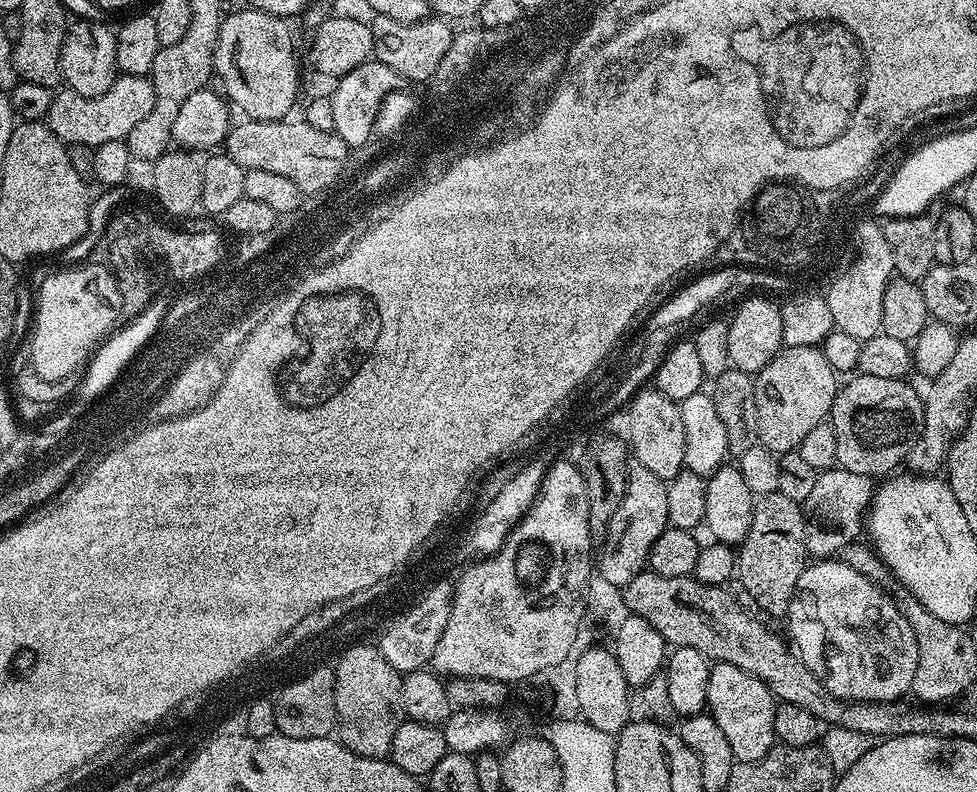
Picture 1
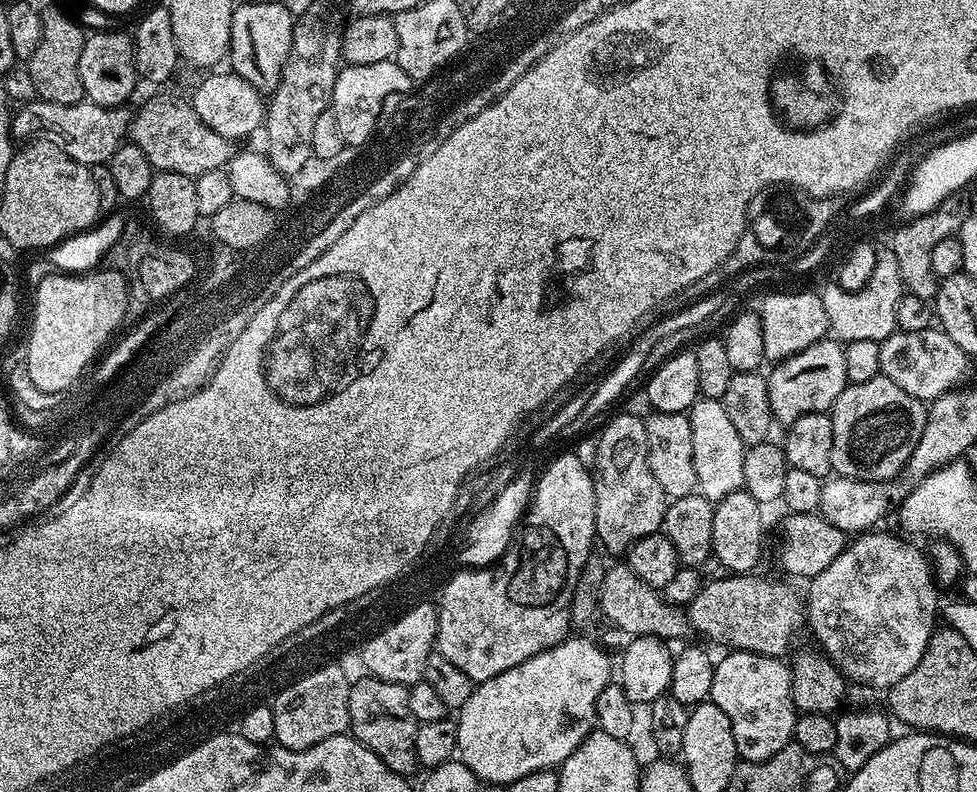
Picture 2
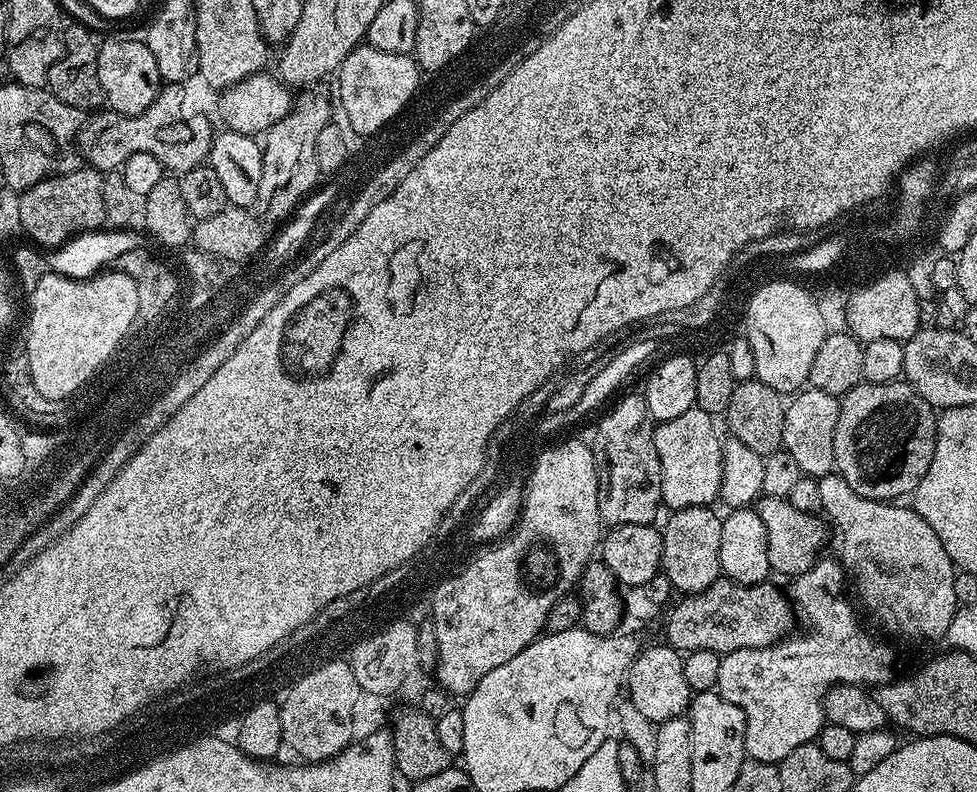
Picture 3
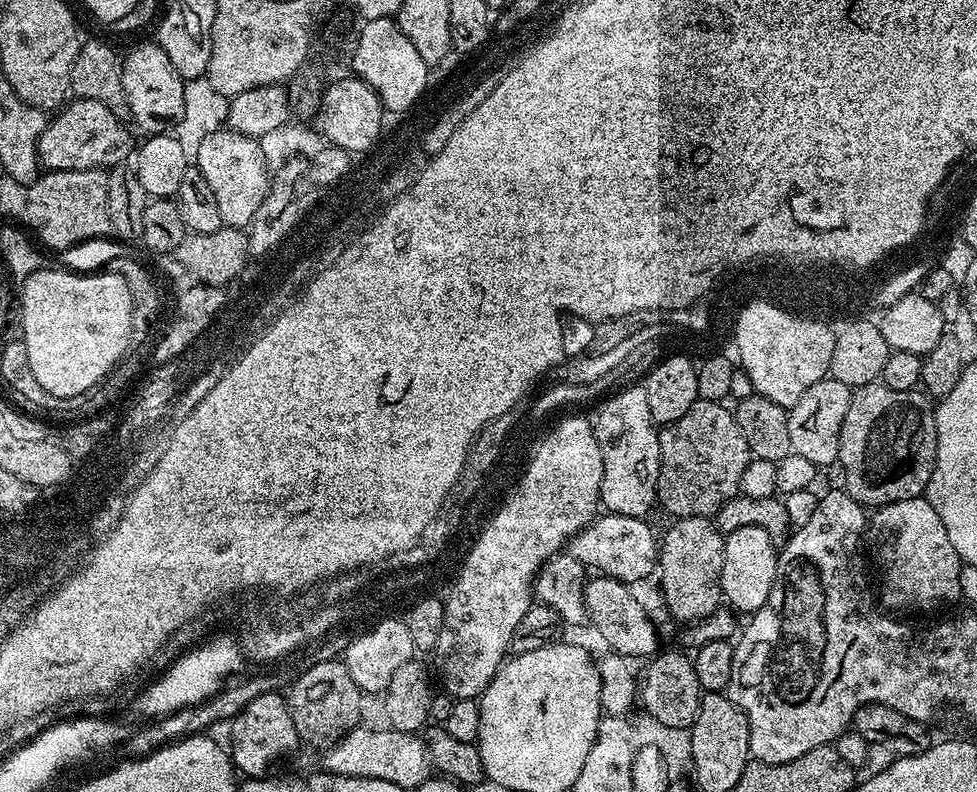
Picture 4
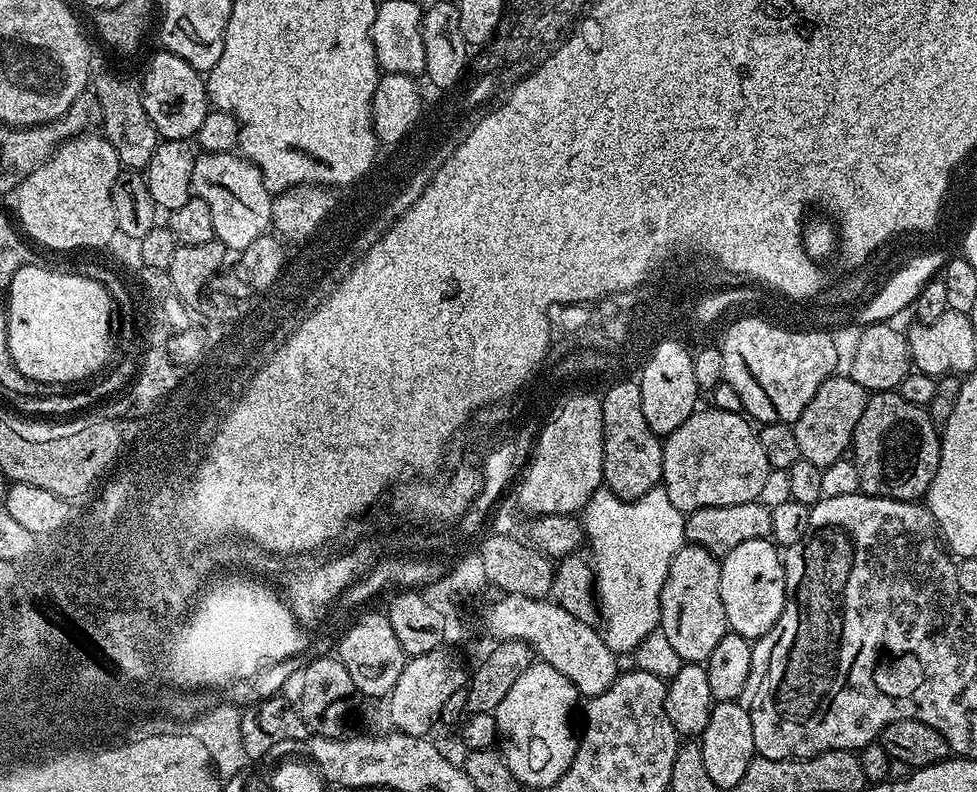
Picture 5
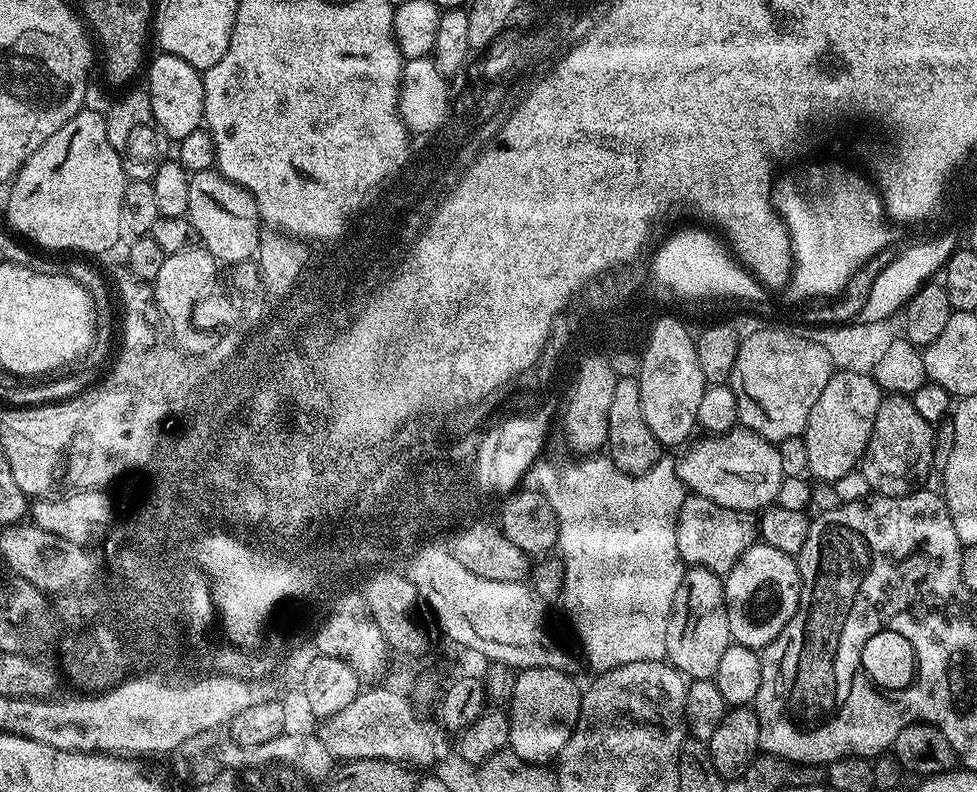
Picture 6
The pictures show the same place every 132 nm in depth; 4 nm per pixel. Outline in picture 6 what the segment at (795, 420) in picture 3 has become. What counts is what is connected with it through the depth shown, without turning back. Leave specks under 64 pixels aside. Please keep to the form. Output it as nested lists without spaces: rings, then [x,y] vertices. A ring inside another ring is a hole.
[[[833,371],[818,402],[814,402],[814,410],[810,410],[803,435],[808,472],[816,475],[817,481],[840,482],[836,480],[857,471],[860,461],[864,459],[864,451],[868,448],[881,399],[882,389],[876,384],[875,375]]]

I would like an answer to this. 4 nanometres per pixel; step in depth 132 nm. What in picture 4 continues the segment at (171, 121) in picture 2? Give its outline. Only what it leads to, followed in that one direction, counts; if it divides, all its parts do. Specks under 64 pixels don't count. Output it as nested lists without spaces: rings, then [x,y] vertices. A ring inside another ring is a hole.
[[[73,99],[67,106],[61,107],[49,119],[46,130],[42,130],[40,140],[36,143],[39,163],[49,172],[73,172],[91,168],[108,170],[113,165],[123,165],[134,152],[132,136],[128,133],[129,125],[124,123],[121,117],[115,116],[102,102]]]

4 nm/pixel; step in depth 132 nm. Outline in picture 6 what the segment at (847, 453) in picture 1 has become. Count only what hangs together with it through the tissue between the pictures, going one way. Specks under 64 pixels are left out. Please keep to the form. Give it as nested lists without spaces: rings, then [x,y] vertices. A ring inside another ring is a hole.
[[[885,395],[878,406],[878,418],[874,418],[874,430],[864,451],[864,459],[858,465],[859,475],[864,475],[865,482],[877,496],[905,496],[915,492],[928,475],[933,475],[935,441],[933,424],[919,416],[909,397]]]

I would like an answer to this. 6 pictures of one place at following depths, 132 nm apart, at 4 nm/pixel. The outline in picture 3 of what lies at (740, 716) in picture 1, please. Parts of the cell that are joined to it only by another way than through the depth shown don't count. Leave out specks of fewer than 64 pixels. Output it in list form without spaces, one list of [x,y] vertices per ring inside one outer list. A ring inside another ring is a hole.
[[[836,558],[824,559],[817,559],[810,570],[806,570],[791,581],[790,600],[799,619],[801,621],[804,619],[808,632],[802,633],[801,636],[789,635],[777,641],[776,644],[762,646],[758,649],[734,650],[720,657],[715,691],[719,692],[722,698],[726,698],[726,702],[734,702],[734,706],[742,710],[746,718],[744,750],[751,759],[778,762],[786,758],[790,750],[798,750],[798,746],[813,743],[826,723],[824,695],[835,684],[879,686],[889,683],[897,675],[895,650],[890,645],[875,640],[866,629],[860,628],[860,620],[856,617],[857,609],[855,607],[852,609],[844,601],[846,573],[843,564]]]

